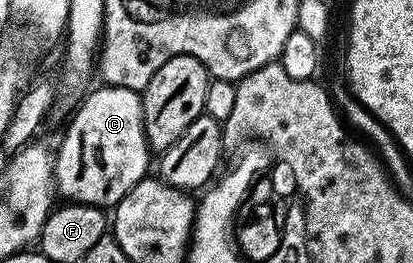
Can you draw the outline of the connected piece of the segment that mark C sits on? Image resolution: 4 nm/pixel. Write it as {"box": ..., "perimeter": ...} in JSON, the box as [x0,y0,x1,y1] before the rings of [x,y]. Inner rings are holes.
{"box":[54,85,153,209],"perimeter":[[[99,85],[96,91],[88,90],[82,96],[83,104],[75,111],[63,141],[54,152],[55,189],[64,200],[73,203],[91,203],[95,207],[114,209],[127,194],[148,174],[153,152],[143,128],[143,101],[140,92],[124,87]]]}

